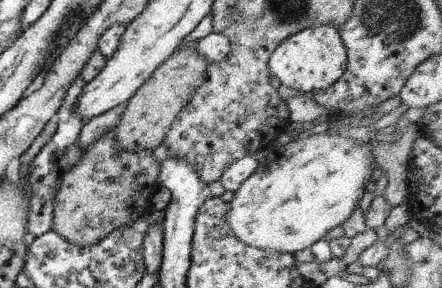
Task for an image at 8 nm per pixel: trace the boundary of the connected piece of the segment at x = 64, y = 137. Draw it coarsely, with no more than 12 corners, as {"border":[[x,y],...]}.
{"border":[[86,82],[66,88],[52,137],[29,164],[29,238],[51,230],[61,177],[80,160],[74,112]]}

